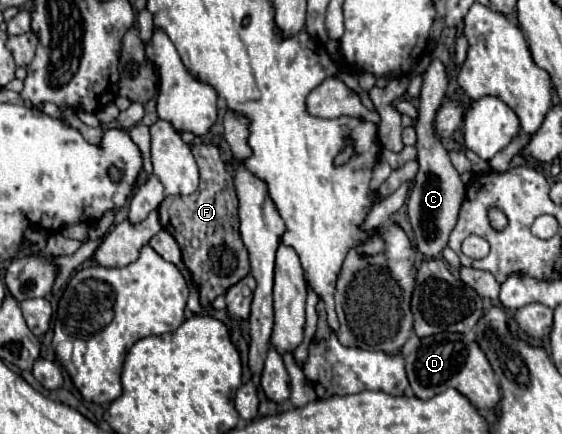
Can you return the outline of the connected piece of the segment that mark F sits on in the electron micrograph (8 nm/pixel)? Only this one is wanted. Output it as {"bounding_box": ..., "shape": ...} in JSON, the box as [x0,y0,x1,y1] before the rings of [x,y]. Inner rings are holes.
{"bounding_box":[160,143,250,307],"shape":[[[196,143],[192,145],[194,159],[200,167],[200,185],[188,195],[170,195],[160,203],[160,223],[176,239],[182,249],[184,265],[190,269],[194,283],[200,289],[202,307],[210,305],[218,295],[226,293],[234,283],[250,273],[248,251],[240,239],[238,231],[238,209],[234,203],[234,185],[232,175],[228,173],[220,151],[214,145]],[[228,181],[228,183],[226,183]],[[228,185],[228,191],[226,191]],[[228,195],[228,197],[226,197]]]}

